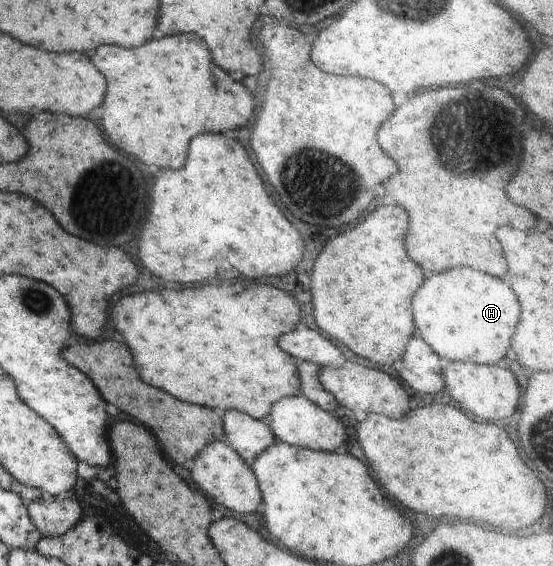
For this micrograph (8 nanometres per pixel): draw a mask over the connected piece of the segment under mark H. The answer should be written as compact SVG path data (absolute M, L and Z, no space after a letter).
M459 267L447 273L435 273L413 297L415 327L439 357L455 361L497 363L507 353L509 341L519 323L519 301L511 287L501 279L481 271Z

